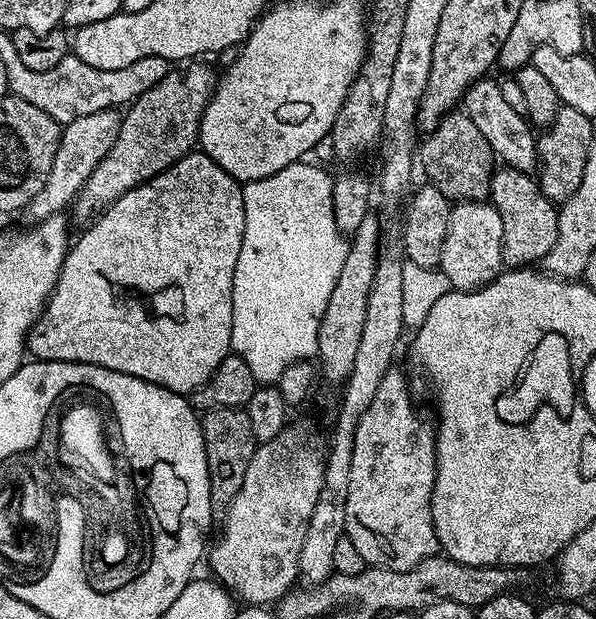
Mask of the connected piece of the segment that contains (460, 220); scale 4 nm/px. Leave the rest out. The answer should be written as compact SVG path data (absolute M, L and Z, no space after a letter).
M488 201L459 202L450 209L447 240L443 242L439 269L447 276L450 287L454 290L479 290L503 273L503 220L499 220L499 212Z

